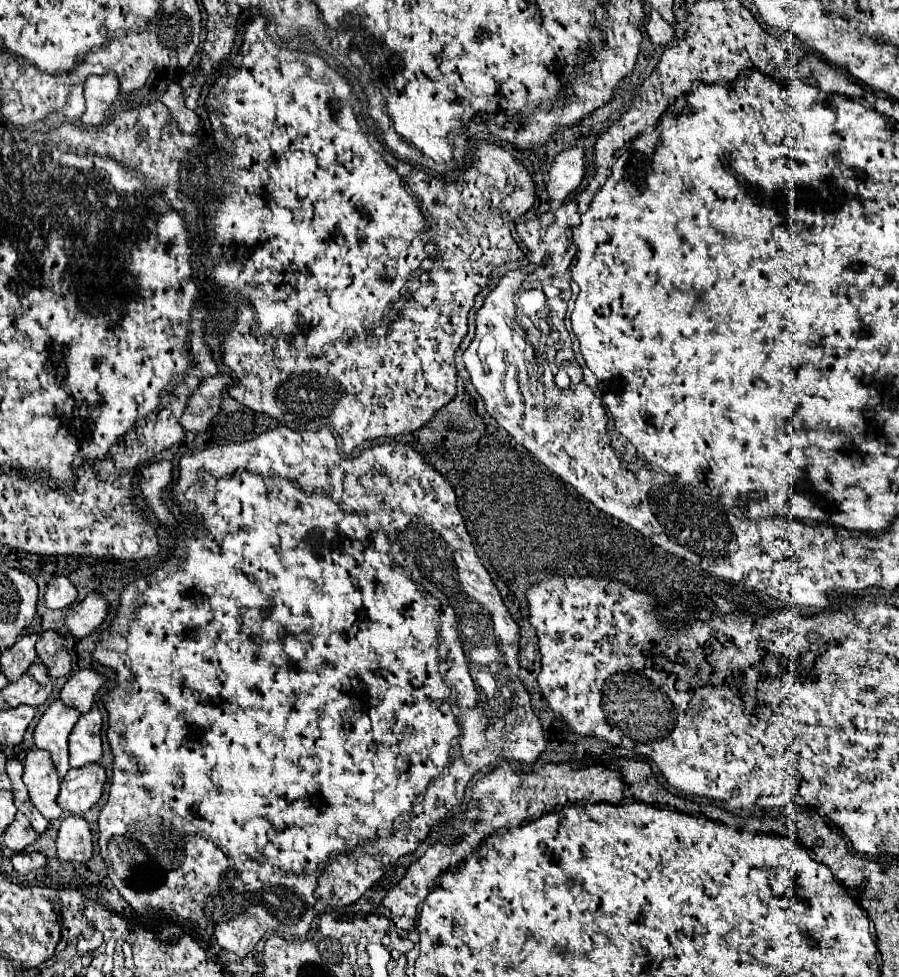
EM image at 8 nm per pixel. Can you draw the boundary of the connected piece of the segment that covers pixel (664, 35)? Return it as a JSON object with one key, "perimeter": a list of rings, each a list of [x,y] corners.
{"perimeter":[[[655,9],[645,19],[645,31],[653,45],[669,45],[675,39],[673,27],[667,21],[663,21],[663,17],[659,17],[659,13],[655,13]]]}

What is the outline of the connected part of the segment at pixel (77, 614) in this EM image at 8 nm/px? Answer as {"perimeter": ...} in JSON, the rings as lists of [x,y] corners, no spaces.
{"perimeter":[[[99,593],[87,595],[81,603],[73,605],[65,615],[65,625],[69,629],[69,635],[75,639],[81,639],[89,635],[93,629],[97,629],[107,615],[107,603]]]}

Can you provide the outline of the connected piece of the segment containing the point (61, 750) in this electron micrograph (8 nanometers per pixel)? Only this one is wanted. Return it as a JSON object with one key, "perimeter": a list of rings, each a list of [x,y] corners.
{"perimeter":[[[53,701],[47,707],[47,711],[41,715],[33,733],[35,747],[49,751],[51,761],[61,779],[69,771],[67,741],[77,719],[79,719],[79,713],[75,713],[75,709],[67,709],[67,705],[63,705],[61,701]]]}

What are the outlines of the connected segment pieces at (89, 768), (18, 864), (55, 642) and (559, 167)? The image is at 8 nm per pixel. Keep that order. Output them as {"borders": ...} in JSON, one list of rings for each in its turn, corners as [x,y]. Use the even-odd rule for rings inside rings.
{"borders":[[[[89,763],[79,769],[71,769],[61,781],[57,805],[75,815],[85,815],[103,795],[105,769],[99,763]]],[[[25,851],[23,853],[15,853],[13,859],[11,859],[15,871],[19,871],[23,875],[29,873],[29,871],[35,871],[35,869],[43,867],[45,861],[47,861],[47,857],[43,853],[37,853],[37,851],[33,851],[33,853],[25,853]]],[[[55,631],[41,633],[39,641],[35,643],[35,651],[39,661],[47,667],[47,675],[51,679],[65,677],[71,671],[71,655],[67,653],[65,641]]],[[[567,149],[559,153],[549,169],[547,193],[551,201],[563,201],[569,193],[573,193],[585,173],[585,157],[583,149]]]]}

